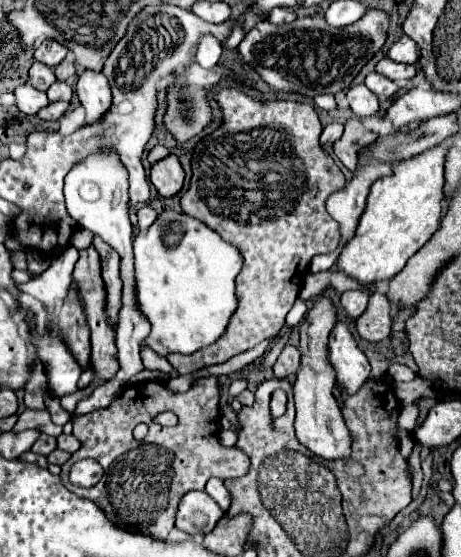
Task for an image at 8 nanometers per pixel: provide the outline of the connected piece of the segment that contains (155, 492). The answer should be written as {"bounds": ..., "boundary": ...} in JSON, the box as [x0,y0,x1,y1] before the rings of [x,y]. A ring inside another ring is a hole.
{"bounds":[60,378,248,538],"boundary":[[[202,378],[184,394],[174,394],[160,382],[126,386],[120,398],[116,398],[108,408],[74,418],[74,436],[82,440],[82,448],[62,464],[60,478],[76,496],[98,502],[114,524],[154,538],[168,538],[168,532],[174,528],[178,502],[184,494],[204,490],[210,478],[228,480],[248,472],[246,454],[238,452],[236,446],[224,448],[218,442],[218,402],[218,378]],[[166,410],[178,416],[174,428],[164,428],[152,422],[156,414]],[[136,424],[150,426],[144,440],[132,436]],[[82,458],[94,458],[104,468],[102,480],[92,488],[74,486],[68,480],[72,464]]]}

